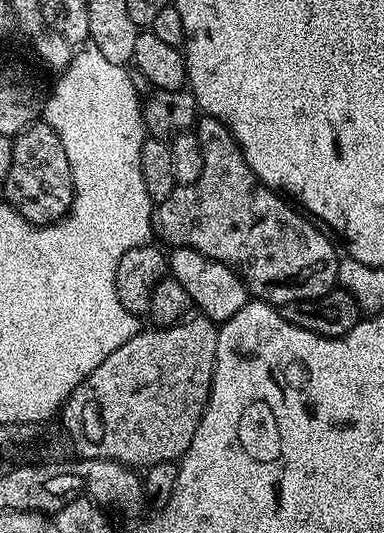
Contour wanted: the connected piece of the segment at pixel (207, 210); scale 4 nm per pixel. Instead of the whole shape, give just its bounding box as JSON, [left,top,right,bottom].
[155,116,341,307]

